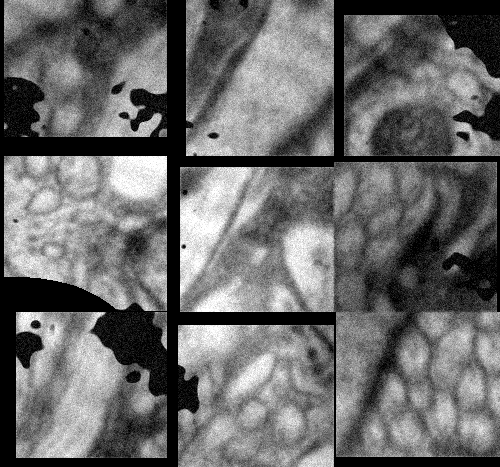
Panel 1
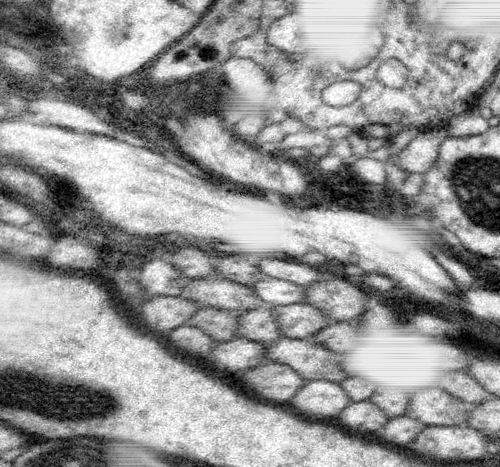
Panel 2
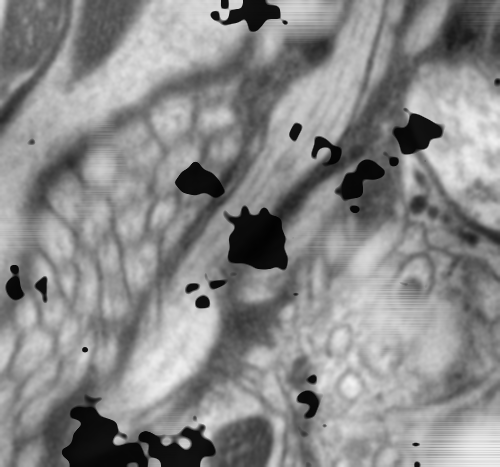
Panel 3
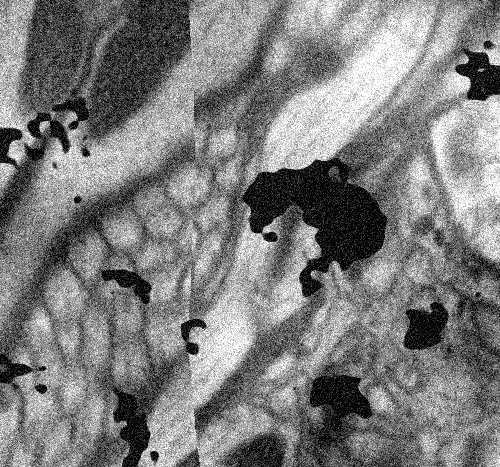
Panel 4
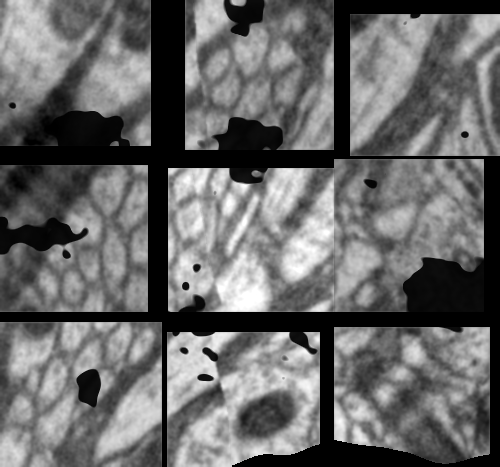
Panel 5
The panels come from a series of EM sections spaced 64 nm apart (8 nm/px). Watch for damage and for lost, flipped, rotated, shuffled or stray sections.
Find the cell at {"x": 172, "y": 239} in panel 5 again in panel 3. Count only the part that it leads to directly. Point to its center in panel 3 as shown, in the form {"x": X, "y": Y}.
{"x": 109, "y": 260}

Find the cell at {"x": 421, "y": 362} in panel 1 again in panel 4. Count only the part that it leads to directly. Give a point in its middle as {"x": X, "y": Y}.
{"x": 64, "y": 294}

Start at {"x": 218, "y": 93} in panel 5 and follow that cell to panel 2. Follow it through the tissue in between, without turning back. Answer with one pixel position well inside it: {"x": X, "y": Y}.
{"x": 220, "y": 324}

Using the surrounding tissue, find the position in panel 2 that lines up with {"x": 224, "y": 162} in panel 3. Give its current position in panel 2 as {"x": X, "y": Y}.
{"x": 198, "y": 260}

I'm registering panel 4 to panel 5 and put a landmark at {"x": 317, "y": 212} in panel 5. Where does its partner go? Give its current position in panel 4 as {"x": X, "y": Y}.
{"x": 292, "y": 253}

